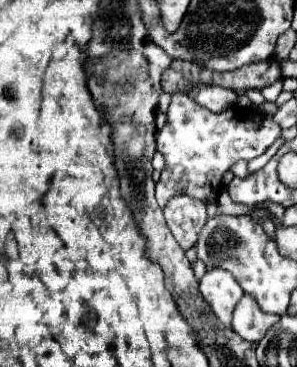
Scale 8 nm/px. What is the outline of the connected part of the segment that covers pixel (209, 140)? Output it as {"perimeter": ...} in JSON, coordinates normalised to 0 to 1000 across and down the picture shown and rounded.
{"perimeter":[[[589,253],[576,270],[576,286],[562,297],[562,335],[529,357],[529,411],[549,417],[549,428],[556,428],[556,460],[542,466],[542,488],[529,499],[535,559],[556,564],[556,553],[596,531],[636,531],[636,537],[677,542],[690,553],[724,548],[737,510],[744,510],[751,471],[805,433],[845,439],[845,433],[872,428],[879,417],[892,417],[892,406],[926,379],[939,379],[939,368],[946,368],[946,346],[906,313],[872,313],[872,302],[859,302],[859,297],[811,297],[811,308],[798,308],[791,297],[710,308],[704,297],[690,297],[670,281],[657,281],[650,270],[636,270],[623,253]]]}

